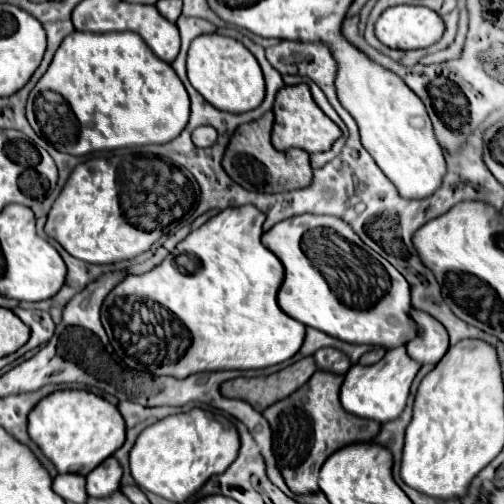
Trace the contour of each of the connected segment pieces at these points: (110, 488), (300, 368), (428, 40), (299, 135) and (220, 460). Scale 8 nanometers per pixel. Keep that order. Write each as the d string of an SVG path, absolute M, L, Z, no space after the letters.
M106 458L86 476L86 494L92 498L106 498L120 488L122 468L114 458Z
M308 356L270 376L228 380L220 386L220 392L226 398L244 400L254 410L262 412L262 410L266 410L266 406L270 406L282 398L288 398L294 390L298 390L302 384L306 384L314 372L316 372L314 358Z
M394 6L384 10L376 22L376 38L398 50L428 48L442 34L442 18L426 6Z
M306 84L284 86L276 94L274 116L276 116L276 120L274 120L274 130L272 130L272 144L280 152L286 152L290 148L302 148L308 154L326 152L342 136L342 130L316 106L316 102L312 100L310 88Z
M202 408L166 416L144 428L130 450L130 474L144 492L172 502L188 500L206 478L222 474L238 456L238 432L230 420Z

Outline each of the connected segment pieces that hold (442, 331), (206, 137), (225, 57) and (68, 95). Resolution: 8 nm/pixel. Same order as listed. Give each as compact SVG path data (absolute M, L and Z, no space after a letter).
M414 310L414 320L418 322L418 338L414 338L414 342L406 344L408 356L414 358L418 364L432 364L436 366L442 356L448 352L450 340L448 340L448 332L446 328L432 318L426 312Z
M206 125L194 130L194 144L198 148L210 148L210 146L214 146L216 138L218 138L218 134L216 134L216 130L212 126Z
M220 34L198 36L188 50L188 80L190 84L218 110L242 114L258 108L264 100L264 76L258 60L238 40Z
M72 32L62 40L50 68L30 92L30 100L34 100L34 114L42 136L58 152L72 156L128 146L166 144L184 130L190 114L190 100L182 80L168 62L162 62L156 54L152 54L152 50L136 32Z

